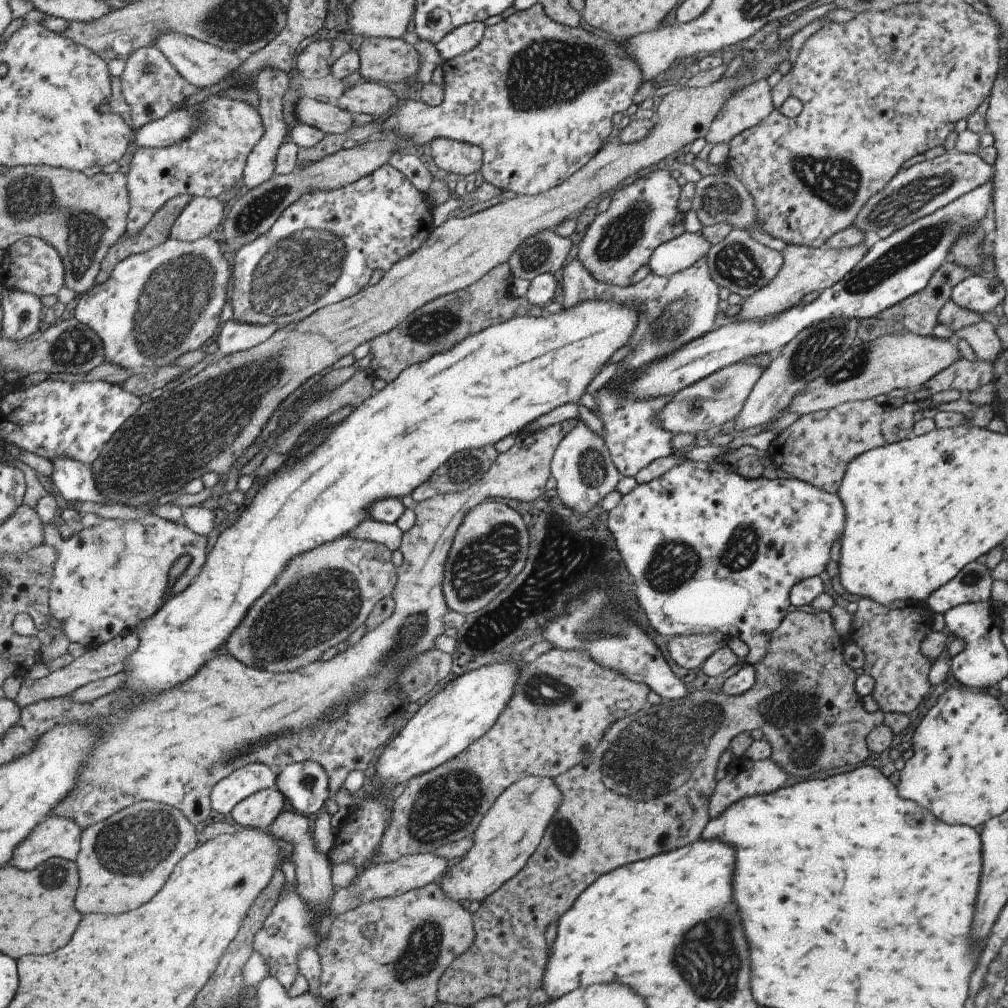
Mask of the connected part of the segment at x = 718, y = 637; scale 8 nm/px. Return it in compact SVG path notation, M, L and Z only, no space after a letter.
M720 632L702 635L674 636L667 642L671 660L685 668L693 670L701 666L702 662L716 650L726 646L726 638Z

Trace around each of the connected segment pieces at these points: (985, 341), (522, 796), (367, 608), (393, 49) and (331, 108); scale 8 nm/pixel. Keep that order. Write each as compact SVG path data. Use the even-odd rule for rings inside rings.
M981 321L970 327L953 332L953 339L964 338L980 361L993 361L1000 353L999 337L991 323Z
M521 777L504 788L470 836L471 848L461 858L451 862L439 878L443 896L455 902L475 900L480 903L506 880L517 875L538 847L550 816L561 801L561 793L549 777Z
M347 536L339 537L335 539L333 543L319 546L319 548L315 548L315 550L311 550L311 552L305 552L305 554L297 556L297 560L293 558L293 560L289 562L289 566L285 568L285 572L275 580L275 586L271 586L271 588L257 600L257 606L251 610L249 616L246 616L243 626L241 626L235 634L231 634L231 640L227 640L227 644L225 644L227 650L229 650L231 654L235 654L235 658L249 664L249 666L256 669L263 669L267 672L281 673L297 671L298 669L313 664L315 661L318 661L329 648L333 648L333 646L335 647L339 642L346 640L357 626L365 624L365 620L369 618L369 614L374 610L374 607L377 606L382 599L393 594L394 587L397 586L395 584L395 578L398 578L398 576L395 576L395 566L391 564L389 558L391 558L391 554L389 554L389 549L386 545L373 541L352 539Z
M365 37L357 52L360 63L356 71L360 80L407 84L417 75L417 51L401 38Z
M302 96L294 106L294 116L302 123L320 128L327 134L343 134L349 129L353 114L340 109L333 101L323 103Z

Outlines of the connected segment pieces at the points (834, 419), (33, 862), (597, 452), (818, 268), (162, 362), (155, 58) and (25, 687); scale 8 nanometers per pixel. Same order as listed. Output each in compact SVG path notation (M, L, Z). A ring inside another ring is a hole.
M963 395L949 403L913 402L892 409L878 404L874 399L849 401L826 411L799 416L792 424L776 434L766 450L767 458L778 470L781 469L785 474L789 474L791 479L802 480L815 488L835 493L844 468L855 456L869 449L910 437L915 411L922 409L931 412L938 409L965 414L980 407L981 405L971 403L967 396Z
M45 818L39 828L15 850L11 866L35 870L49 858L59 857L76 861L82 849L83 829L77 821L67 818Z
M580 418L576 425L559 441L550 460L550 474L555 480L557 498L565 508L584 515L601 499L614 490L620 474L610 459L604 440L591 431Z
M785 245L779 252L783 258L779 270L766 285L751 293L740 302L740 309L736 313L736 320L757 321L776 317L778 314L801 303L801 298L809 292L815 292L830 287L847 274L861 260L865 254L865 246L834 249L829 247L804 247L799 245Z
M211 236L198 241L169 238L151 250L128 256L114 268L109 279L78 297L74 316L99 335L104 346L104 360L126 369L127 375L169 366L183 354L199 350L219 329L221 312L227 302L227 286L234 273L222 249L222 244Z
M155 46L137 49L125 61L125 70L119 76L125 100L131 107L128 119L135 133L154 120L162 119L176 110L175 106L185 100L186 78L175 68L168 56Z
M135 630L132 633L125 633L106 643L99 644L95 648L91 648L85 654L77 657L67 667L57 669L42 679L30 680L24 678L22 679L18 695L15 698L16 705L23 710L33 703L62 697L63 695L71 695L89 683L121 673L121 670L125 670L131 654L137 650L137 646L140 646L140 641L138 632Z

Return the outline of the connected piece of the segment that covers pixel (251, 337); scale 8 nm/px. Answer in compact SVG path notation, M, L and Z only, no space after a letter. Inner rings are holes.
M230 318L224 323L224 328L219 332L215 343L223 355L231 355L259 346L280 328L281 324L278 323L254 325Z

